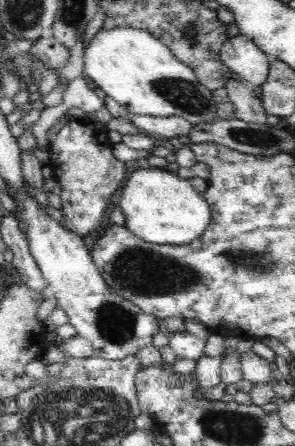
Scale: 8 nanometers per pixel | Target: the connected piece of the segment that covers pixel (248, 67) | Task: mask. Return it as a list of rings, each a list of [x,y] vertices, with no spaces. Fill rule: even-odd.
[[[241,33],[224,42],[220,48],[220,60],[251,88],[261,87],[267,80],[271,58]]]

